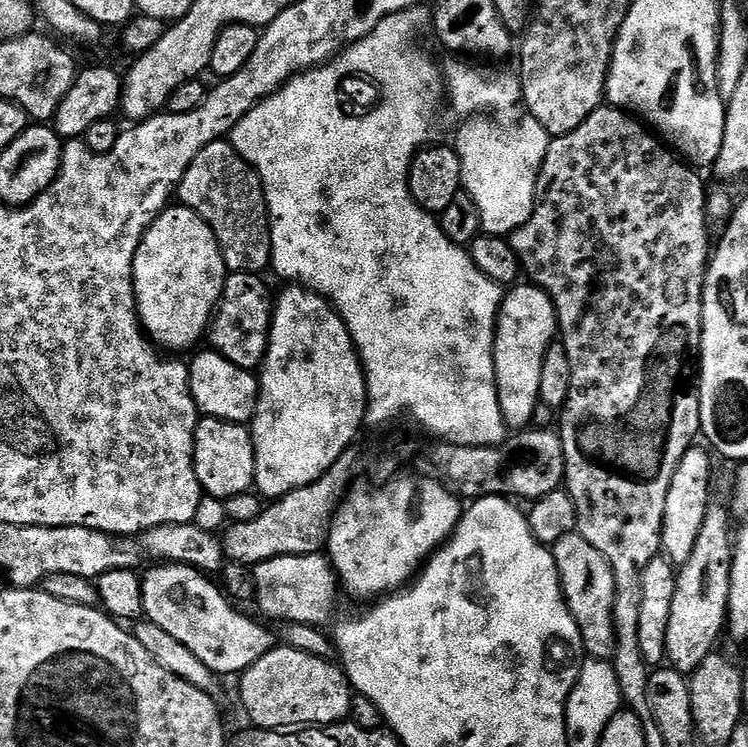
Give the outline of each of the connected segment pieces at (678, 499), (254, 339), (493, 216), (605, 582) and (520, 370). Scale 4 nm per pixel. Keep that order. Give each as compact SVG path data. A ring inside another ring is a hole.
M693 446L682 454L682 462L678 462L678 470L674 470L674 479L670 482L670 494L666 494L666 514L662 522L663 555L679 566L688 561L694 554L694 542L698 542L698 530L702 530L702 518L706 518L706 510L710 503L708 491L712 488L712 464L708 461L710 452L707 447Z
M231 273L225 279L224 292L210 325L211 347L234 362L234 366L249 370L259 369L263 365L272 329L274 292L268 289L264 278L263 275L254 273Z
M472 118L469 119L460 130L460 137L454 141L454 147L456 152L460 156L460 165L462 166L462 188L463 191L467 192L470 198L474 198L474 206L478 206L478 214L482 214L482 229L487 235L490 236L502 236L505 238L511 237L514 230L518 230L522 225L527 222L527 220L532 217L532 211L536 205L536 183L540 177L540 171L544 165L544 159L548 153L548 142L549 134L544 127L537 120L531 118L524 118L524 121L521 122L520 128L516 128L513 132L507 132L504 128L499 128L495 124L495 119L492 118Z
M579 531L566 534L566 538L551 545L551 549L554 562L558 566L564 601L568 604L574 622L578 622L578 630L582 634L585 653L593 660L611 661L616 654L616 631L614 630L616 583L610 562L602 554L598 554L598 550L594 550L594 546L590 546L590 542L586 542L586 538L582 538Z
M531 282L517 283L500 304L494 342L498 402L509 429L524 430L533 423L532 415L540 404L538 382L542 378L542 362L546 362L546 354L557 340L558 323L552 299Z

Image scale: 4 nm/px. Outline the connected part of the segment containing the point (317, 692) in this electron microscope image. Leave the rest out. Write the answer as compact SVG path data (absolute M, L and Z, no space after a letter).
M273 646L270 654L258 658L239 680L240 700L257 728L296 730L301 726L336 726L347 721L352 711L354 689L343 667L297 648Z

